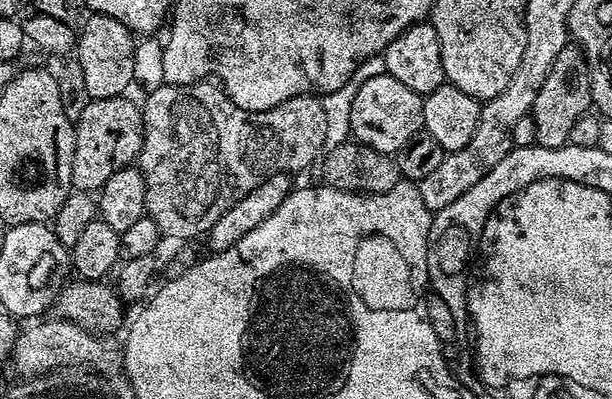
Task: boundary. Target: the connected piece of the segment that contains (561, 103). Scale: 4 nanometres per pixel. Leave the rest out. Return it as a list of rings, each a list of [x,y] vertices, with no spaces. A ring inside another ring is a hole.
[[[568,43],[564,51],[556,55],[556,63],[552,63],[552,71],[548,71],[548,79],[544,79],[540,95],[536,95],[532,116],[536,123],[537,148],[563,149],[570,140],[576,119],[587,116],[591,105],[590,68],[586,62],[586,54],[577,44]]]

